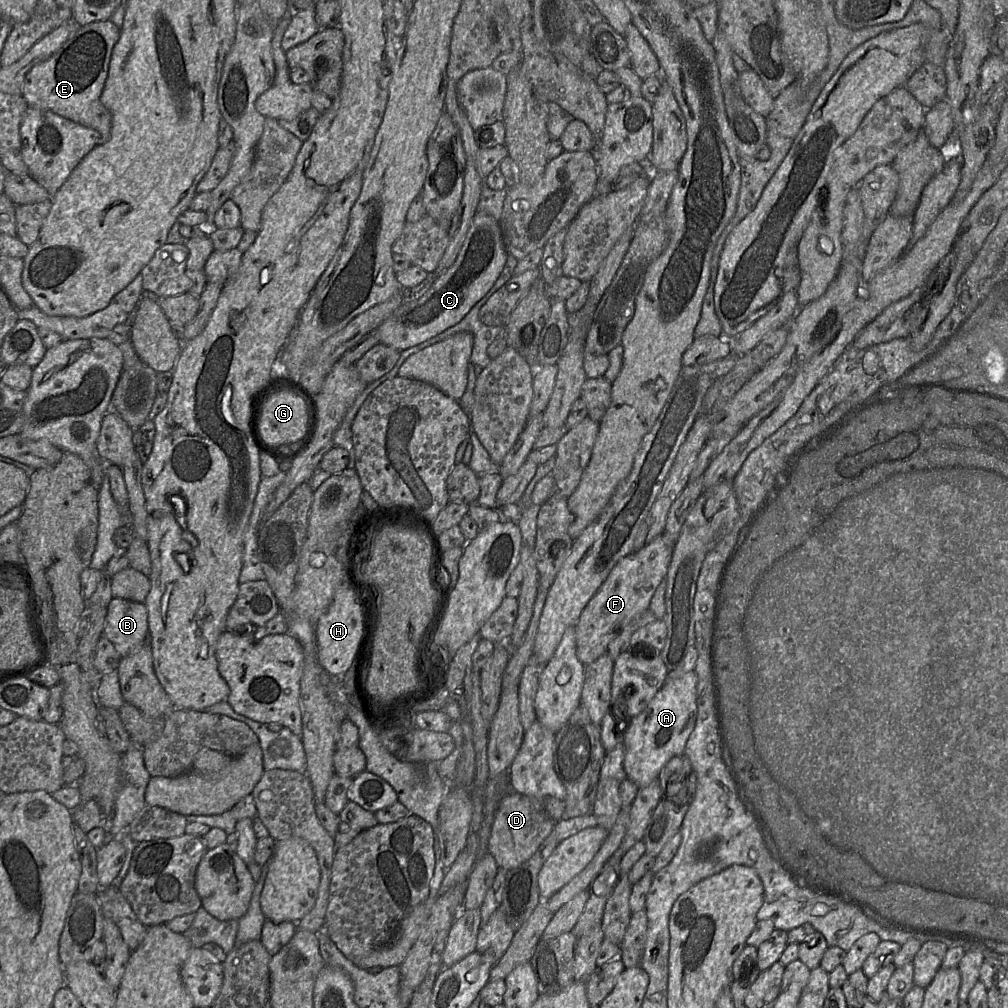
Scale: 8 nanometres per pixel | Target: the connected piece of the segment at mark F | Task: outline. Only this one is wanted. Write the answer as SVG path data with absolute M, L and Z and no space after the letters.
M663 534L640 550L624 556L581 612L576 623L577 657L589 665L607 652L609 643L639 613L647 610L652 596L667 576L675 544L665 541Z

